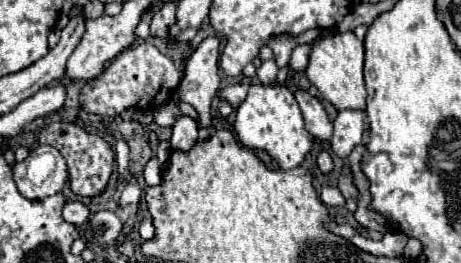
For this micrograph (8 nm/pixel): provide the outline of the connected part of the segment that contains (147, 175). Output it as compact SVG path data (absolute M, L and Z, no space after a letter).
M150 158L146 170L144 170L144 180L148 184L160 184L162 182L162 176L160 176L160 168L158 168L158 160L156 158Z

